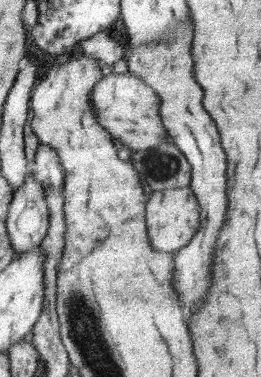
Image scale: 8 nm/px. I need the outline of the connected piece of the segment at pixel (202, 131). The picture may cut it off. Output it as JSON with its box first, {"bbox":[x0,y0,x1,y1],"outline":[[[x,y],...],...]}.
{"bbox":[128,19,227,323],"outline":[[[193,19],[191,23],[175,37],[161,45],[143,45],[128,52],[129,71],[141,77],[143,81],[161,98],[159,115],[168,138],[191,164],[191,189],[201,205],[201,226],[191,238],[191,242],[173,253],[173,287],[179,295],[181,306],[187,315],[186,323],[199,306],[205,301],[211,289],[211,273],[215,265],[215,241],[227,219],[227,158],[221,143],[215,122],[202,107],[204,91],[197,83],[194,74],[194,61],[191,55],[193,43]]]}

